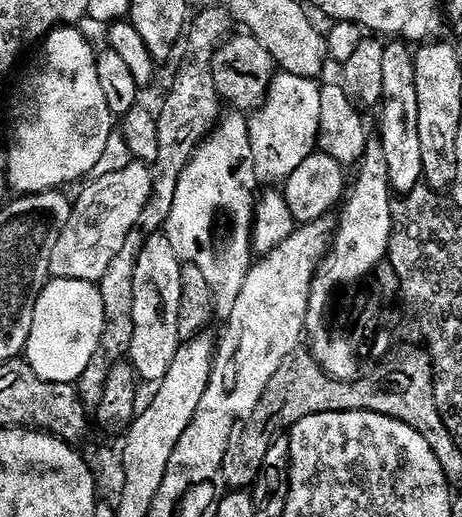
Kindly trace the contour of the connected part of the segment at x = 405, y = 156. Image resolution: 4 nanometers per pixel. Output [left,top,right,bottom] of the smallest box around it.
[378,40,423,195]

